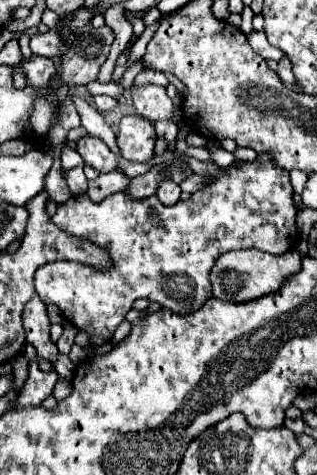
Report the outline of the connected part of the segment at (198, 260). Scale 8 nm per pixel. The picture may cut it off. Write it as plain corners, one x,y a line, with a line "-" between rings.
269,153
257,155
255,161
231,163
223,169
223,175
215,177
209,185
195,191
187,201
177,201
171,207
163,205
155,195
133,201
127,199
125,193
115,193
101,203
93,203
87,195
77,195
71,197
67,203
59,205
57,213
51,219
61,231
105,247
105,251
109,251
109,257
113,259
113,267
109,267
109,271
97,271
95,267
85,267
83,263
53,261
35,271
35,291
45,303
57,305
69,323
85,331
89,335
91,347
99,347
113,337
113,331
119,323
125,321
127,311
139,297
157,301
159,305
179,315
197,311
211,297
209,271
219,255
231,249
249,247
273,255
293,249
299,237
295,215
297,209
293,205
289,171
277,167

